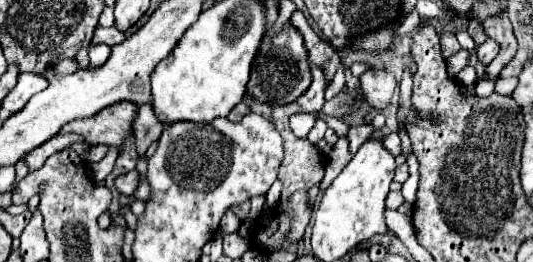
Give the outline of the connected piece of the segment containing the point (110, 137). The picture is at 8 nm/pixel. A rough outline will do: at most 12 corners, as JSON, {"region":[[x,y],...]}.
{"region":[[135,104],[67,122],[89,146],[123,146],[133,138]]}

